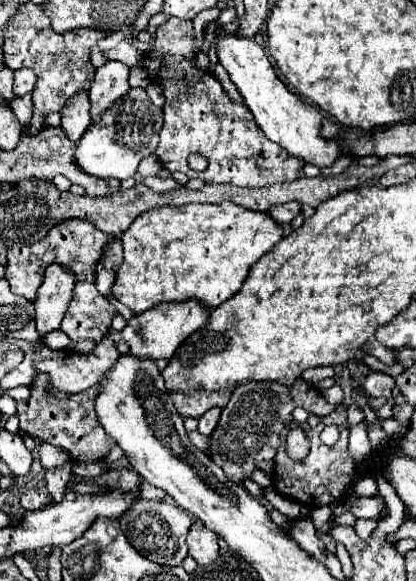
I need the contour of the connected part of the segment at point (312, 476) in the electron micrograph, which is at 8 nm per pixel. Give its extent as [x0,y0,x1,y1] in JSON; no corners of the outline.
[272,408,360,508]

